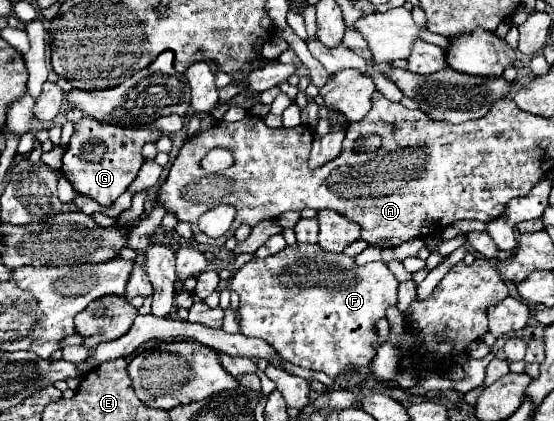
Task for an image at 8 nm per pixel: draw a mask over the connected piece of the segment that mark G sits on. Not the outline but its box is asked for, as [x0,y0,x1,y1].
[61,118,161,206]

